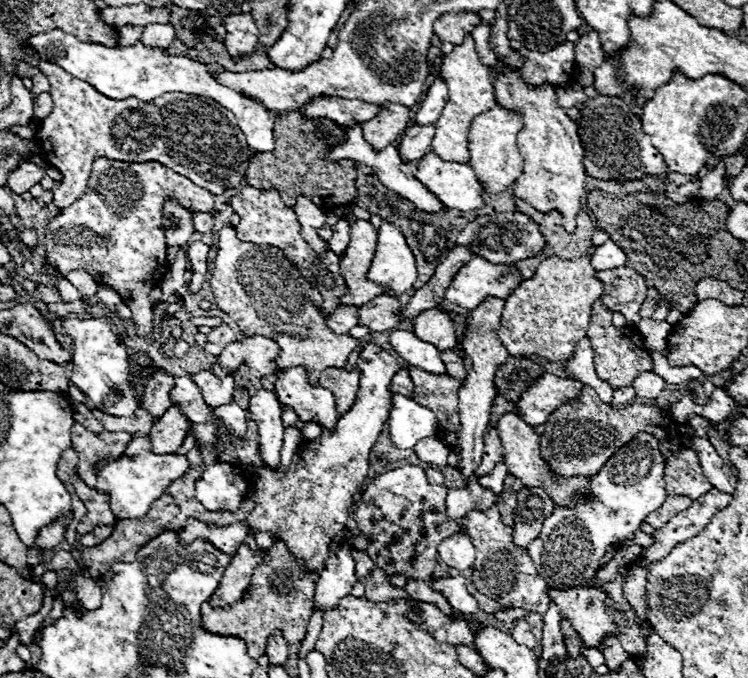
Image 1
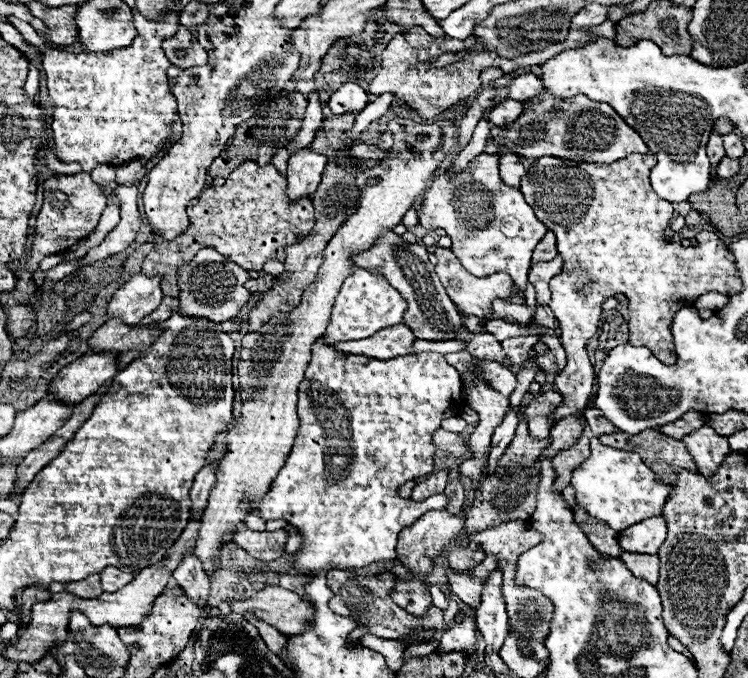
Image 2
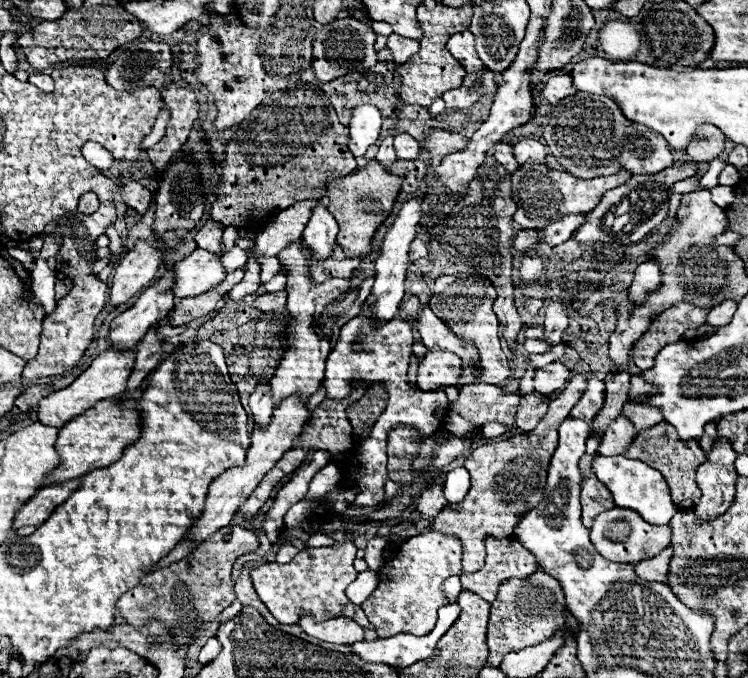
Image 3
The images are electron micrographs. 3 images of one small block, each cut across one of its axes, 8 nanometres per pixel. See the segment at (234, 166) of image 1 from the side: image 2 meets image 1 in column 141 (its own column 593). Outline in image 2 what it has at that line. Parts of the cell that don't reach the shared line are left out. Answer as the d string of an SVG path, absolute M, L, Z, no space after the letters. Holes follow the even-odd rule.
M542 90L538 96L524 102L524 112L508 126L492 126L494 142L506 146L510 152L538 160L542 156L568 158L576 162L612 164L628 154L646 154L644 140L624 124L624 120L604 102L594 102L584 94L572 98L556 98Z

